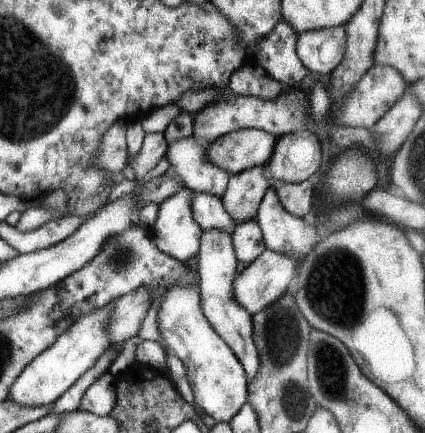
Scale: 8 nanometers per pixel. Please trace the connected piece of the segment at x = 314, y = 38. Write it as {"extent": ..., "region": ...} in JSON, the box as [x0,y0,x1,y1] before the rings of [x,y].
{"extent":[296,26,346,77],"region":[[[343,26],[298,32],[296,54],[309,72],[327,77],[342,60],[346,46]]]}

